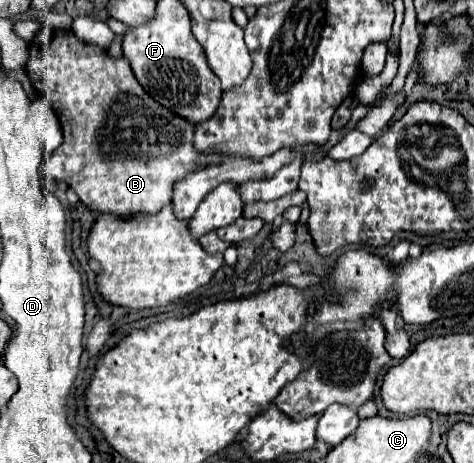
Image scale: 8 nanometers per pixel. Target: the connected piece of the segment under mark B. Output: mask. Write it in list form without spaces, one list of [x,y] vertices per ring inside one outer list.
[[[41,28],[29,44],[26,71],[38,93],[46,95],[51,91],[49,102],[63,130],[63,144],[55,150],[53,158],[41,166],[47,180],[67,184],[89,210],[115,218],[129,218],[135,214],[153,216],[159,208],[169,204],[171,184],[191,174],[195,158],[199,158],[199,152],[195,154],[195,146],[191,146],[193,124],[187,124],[187,120],[155,104],[135,80],[125,58],[111,58],[105,48],[79,40],[71,30]]]

